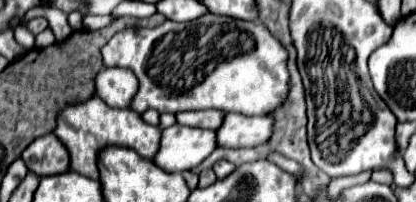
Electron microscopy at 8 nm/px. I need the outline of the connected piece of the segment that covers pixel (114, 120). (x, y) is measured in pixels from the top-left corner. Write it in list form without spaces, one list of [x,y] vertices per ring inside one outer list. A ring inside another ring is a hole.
[[[91,97],[85,103],[79,103],[77,107],[67,107],[67,111],[57,117],[57,127],[55,135],[65,143],[71,155],[71,169],[99,181],[99,167],[97,167],[97,157],[105,147],[127,147],[137,151],[145,159],[155,159],[159,151],[159,139],[161,139],[161,129],[149,127],[141,115],[137,115],[131,109],[111,109],[109,105],[101,103],[101,99]]]

